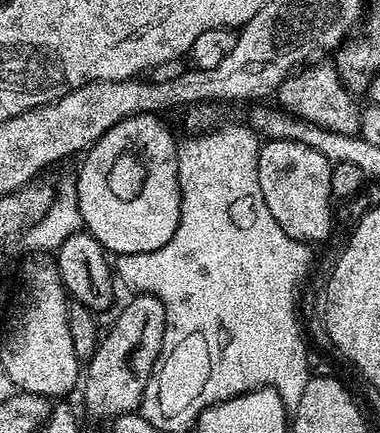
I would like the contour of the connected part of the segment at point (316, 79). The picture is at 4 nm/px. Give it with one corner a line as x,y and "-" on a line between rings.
321,60
293,70
282,80
274,95
279,109
296,118
318,125
322,129
340,134
359,135
361,107
356,106
357,99
342,84
335,65
331,61

